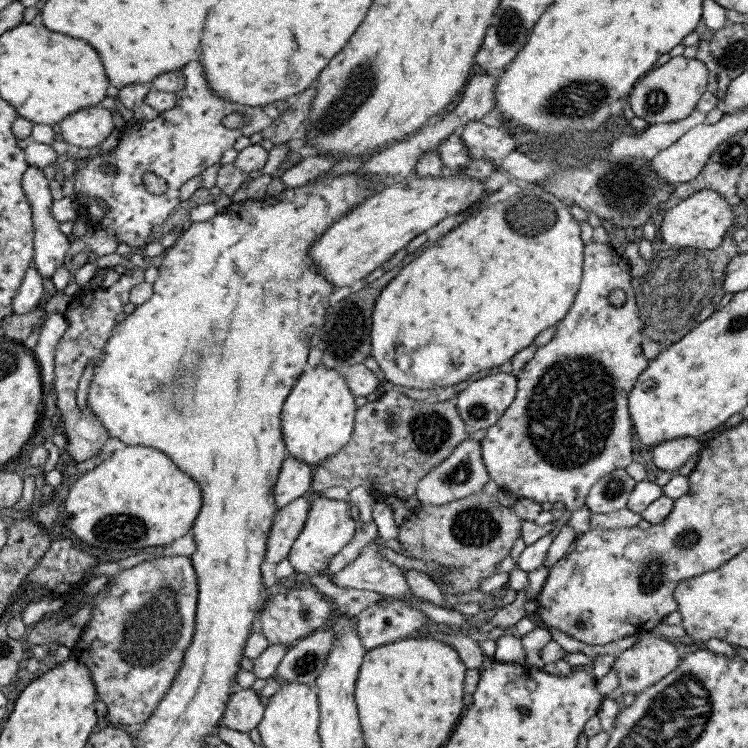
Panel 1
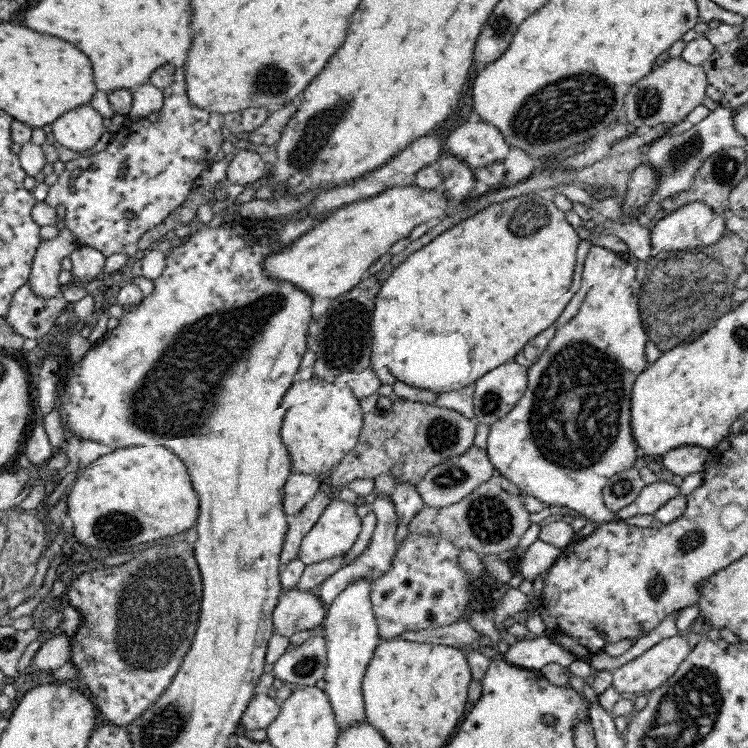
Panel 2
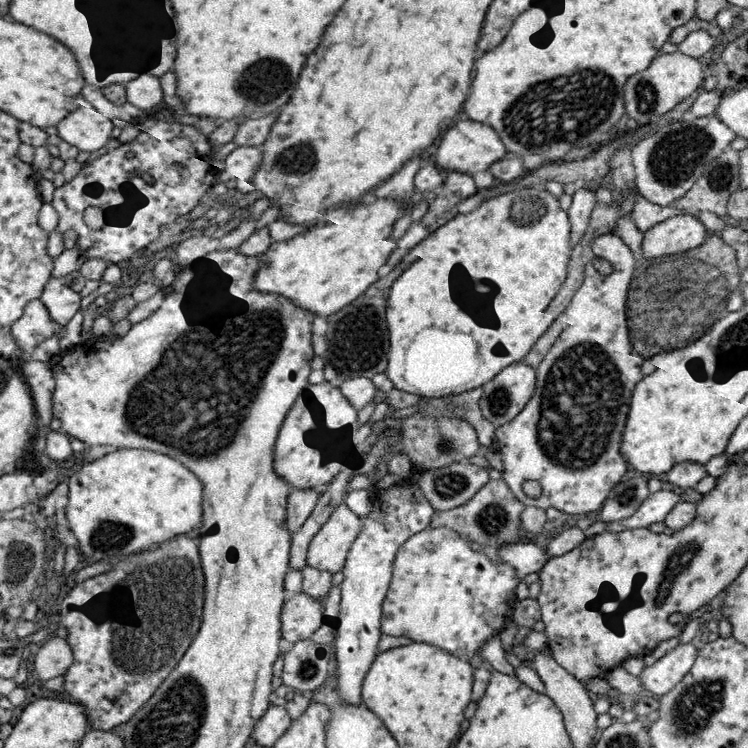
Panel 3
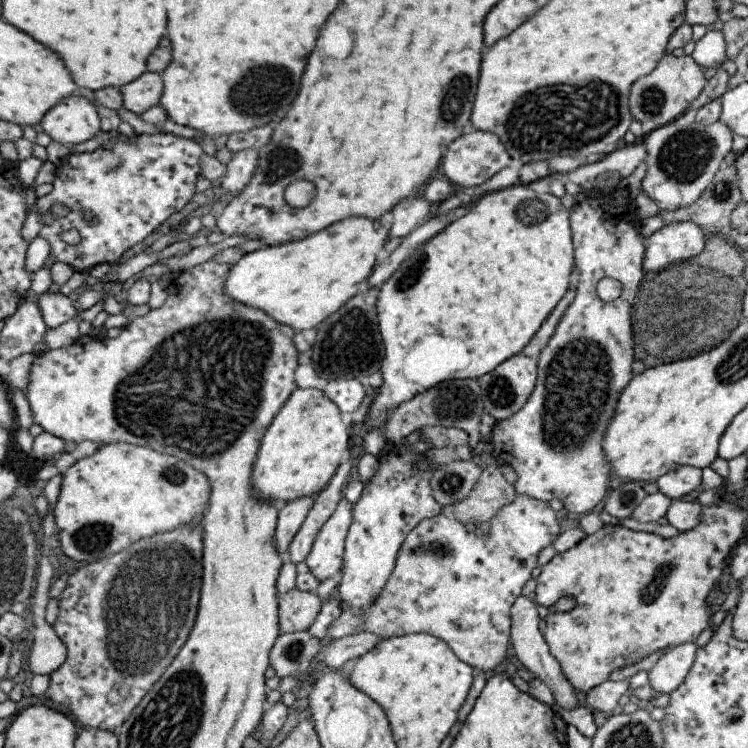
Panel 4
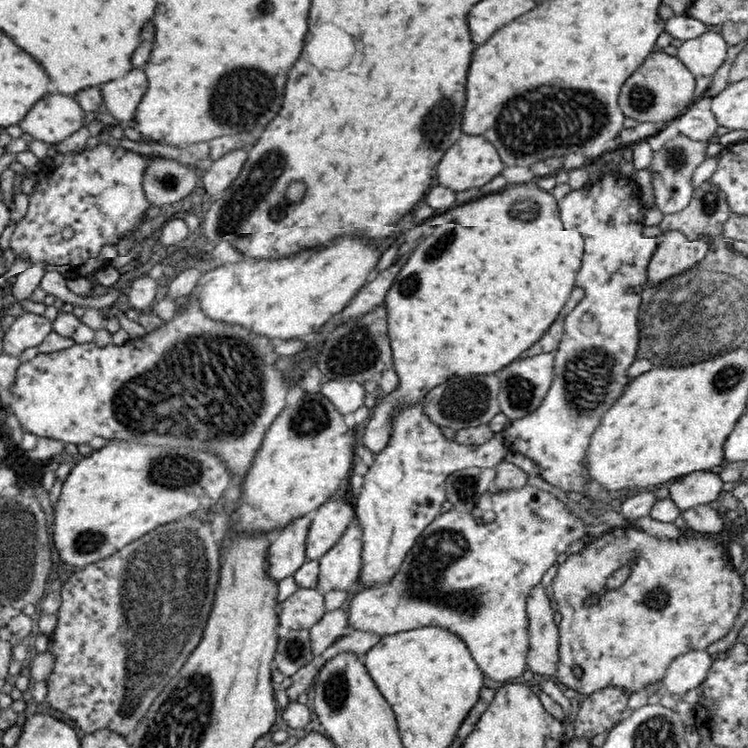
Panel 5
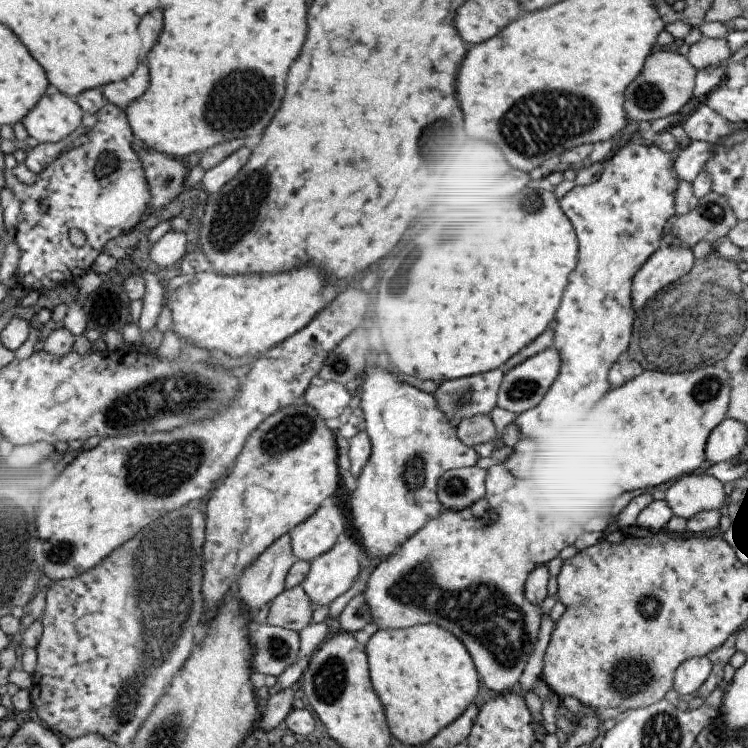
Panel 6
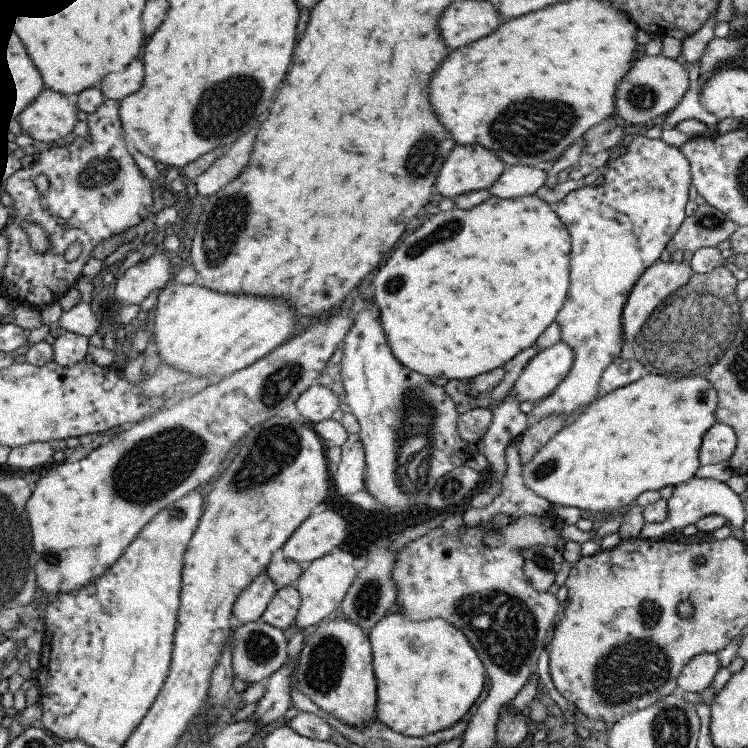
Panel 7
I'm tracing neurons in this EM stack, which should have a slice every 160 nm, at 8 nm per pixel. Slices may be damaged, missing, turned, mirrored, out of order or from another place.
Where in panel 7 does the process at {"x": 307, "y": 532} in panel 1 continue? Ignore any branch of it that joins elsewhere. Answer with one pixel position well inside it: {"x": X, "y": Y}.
{"x": 322, "y": 587}

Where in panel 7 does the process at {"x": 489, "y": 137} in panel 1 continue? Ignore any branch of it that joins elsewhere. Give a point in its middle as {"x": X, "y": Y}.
{"x": 467, "y": 168}

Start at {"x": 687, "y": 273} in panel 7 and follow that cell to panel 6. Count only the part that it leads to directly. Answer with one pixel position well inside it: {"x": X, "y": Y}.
{"x": 669, "y": 264}

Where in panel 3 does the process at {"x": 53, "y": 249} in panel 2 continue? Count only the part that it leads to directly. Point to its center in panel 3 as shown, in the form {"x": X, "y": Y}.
{"x": 63, "y": 303}

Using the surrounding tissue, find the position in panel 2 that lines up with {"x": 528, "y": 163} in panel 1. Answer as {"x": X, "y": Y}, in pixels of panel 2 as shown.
{"x": 522, "y": 165}

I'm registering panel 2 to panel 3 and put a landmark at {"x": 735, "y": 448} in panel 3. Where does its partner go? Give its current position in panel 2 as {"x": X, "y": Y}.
{"x": 735, "y": 443}

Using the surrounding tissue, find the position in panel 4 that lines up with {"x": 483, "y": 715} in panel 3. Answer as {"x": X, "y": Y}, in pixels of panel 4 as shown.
{"x": 477, "y": 712}

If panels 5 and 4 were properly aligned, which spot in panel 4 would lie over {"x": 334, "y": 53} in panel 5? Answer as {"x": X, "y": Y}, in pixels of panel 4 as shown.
{"x": 342, "y": 53}

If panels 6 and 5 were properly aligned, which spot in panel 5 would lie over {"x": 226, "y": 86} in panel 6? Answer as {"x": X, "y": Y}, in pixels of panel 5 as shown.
{"x": 218, "y": 86}

